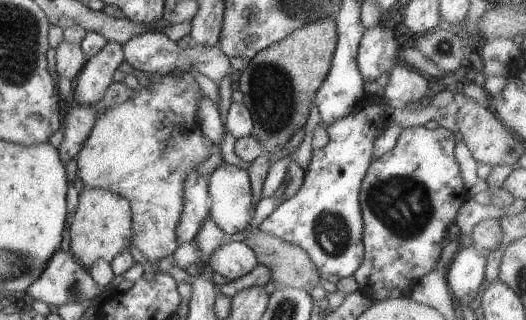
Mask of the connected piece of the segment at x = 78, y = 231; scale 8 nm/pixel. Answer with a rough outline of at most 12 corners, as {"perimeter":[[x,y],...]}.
{"perimeter":[[83,186],[69,226],[84,268],[130,245],[128,200]]}

